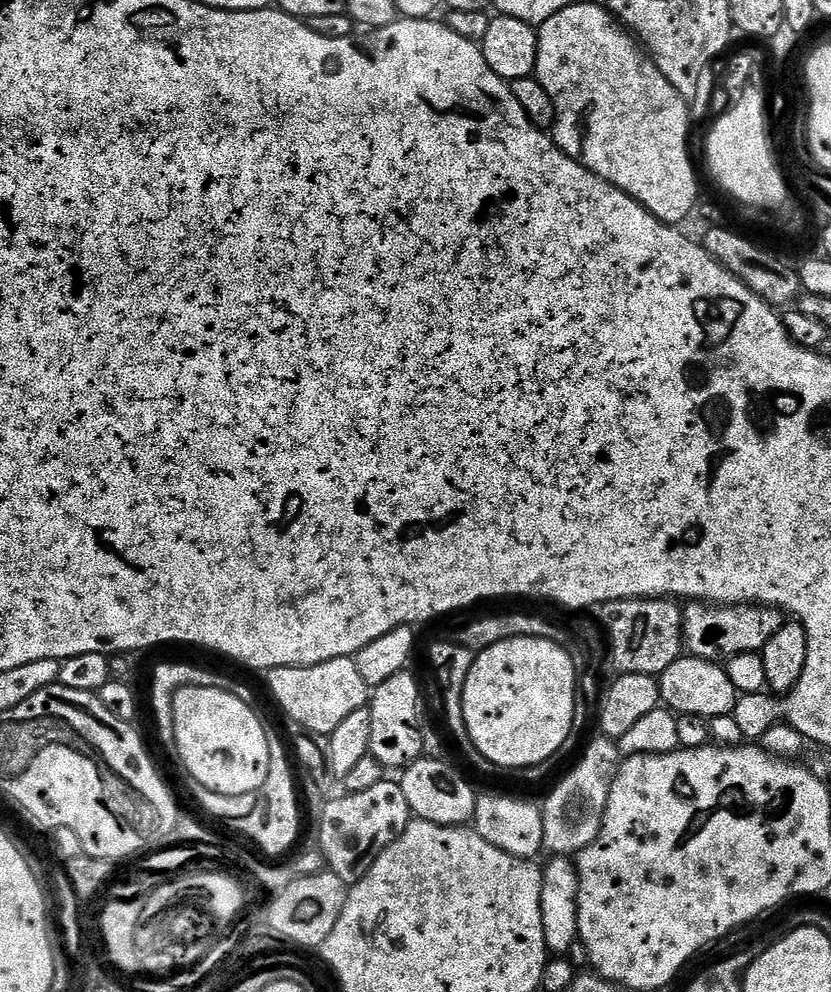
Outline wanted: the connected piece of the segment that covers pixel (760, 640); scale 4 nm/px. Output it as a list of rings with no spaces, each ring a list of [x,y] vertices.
[[[688,602],[683,605],[683,651],[700,660],[726,662],[732,656],[747,652],[760,653],[786,623],[785,613],[778,608],[749,606],[740,602],[735,606],[713,606],[708,602]]]

